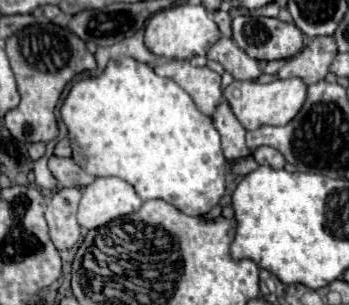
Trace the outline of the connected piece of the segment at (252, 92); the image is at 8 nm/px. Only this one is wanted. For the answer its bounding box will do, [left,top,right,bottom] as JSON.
[225,78,307,130]

